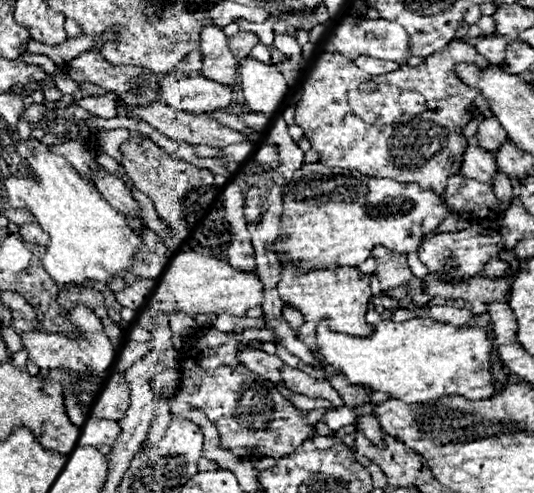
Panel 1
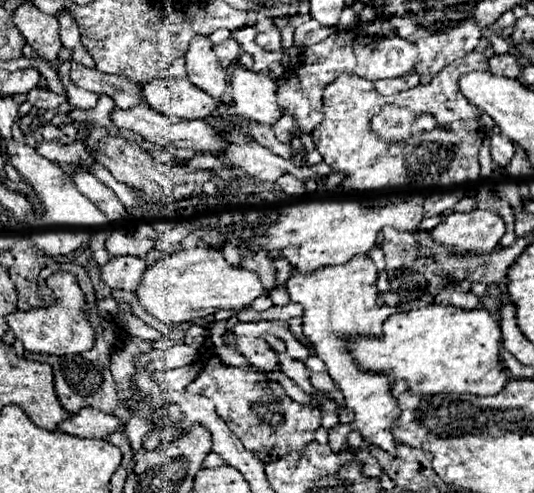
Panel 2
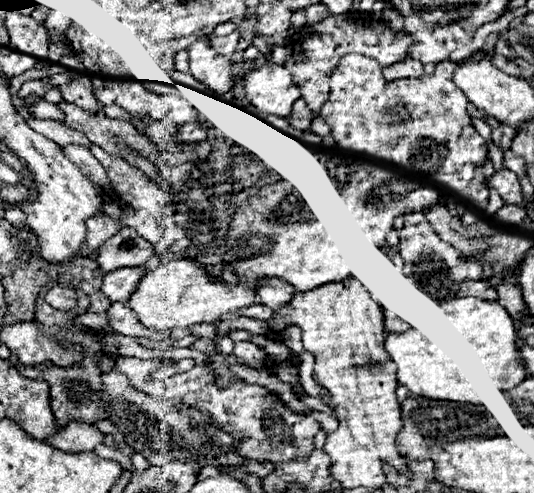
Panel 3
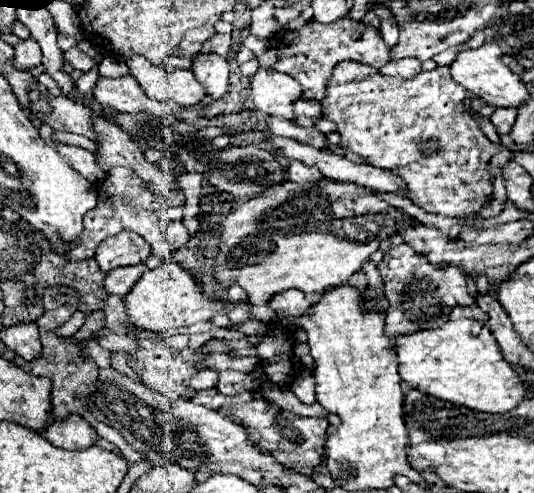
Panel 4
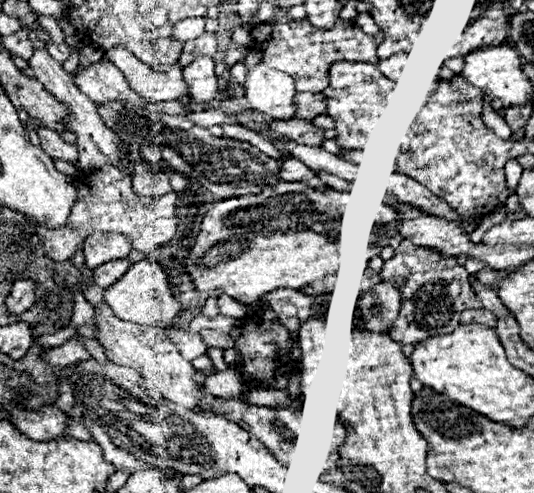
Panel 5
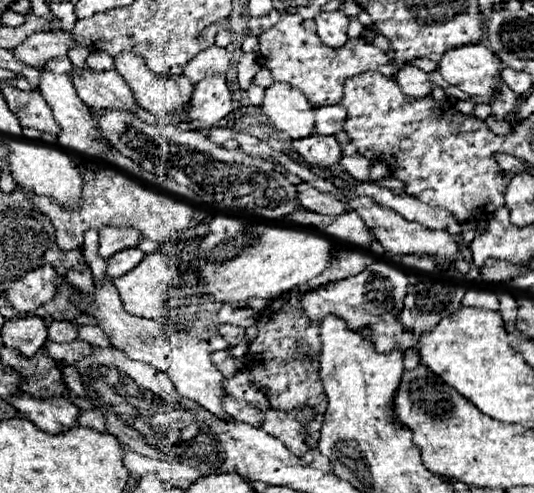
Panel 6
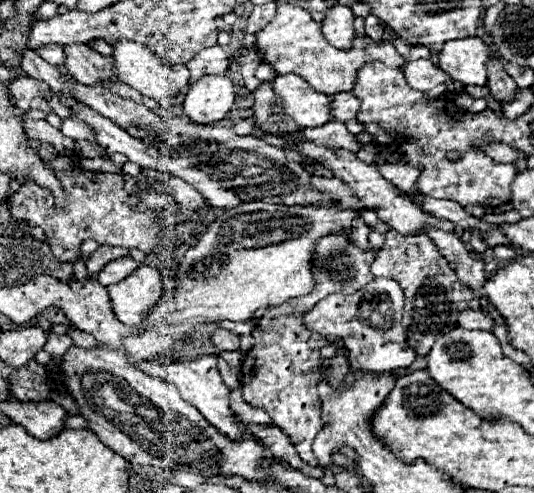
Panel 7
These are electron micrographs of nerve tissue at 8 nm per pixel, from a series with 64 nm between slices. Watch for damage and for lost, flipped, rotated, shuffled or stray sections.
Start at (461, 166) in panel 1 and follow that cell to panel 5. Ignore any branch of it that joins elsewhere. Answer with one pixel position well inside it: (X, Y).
(532, 189)

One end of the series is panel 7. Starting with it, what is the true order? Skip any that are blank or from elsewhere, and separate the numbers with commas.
7, 6, 5, 4, 3, 2, 1

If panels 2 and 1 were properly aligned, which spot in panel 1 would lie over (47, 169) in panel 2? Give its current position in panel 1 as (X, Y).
(51, 154)

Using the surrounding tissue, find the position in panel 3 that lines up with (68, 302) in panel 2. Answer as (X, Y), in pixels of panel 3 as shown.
(67, 317)

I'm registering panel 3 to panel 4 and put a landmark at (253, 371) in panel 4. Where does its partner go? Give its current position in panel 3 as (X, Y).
(250, 370)

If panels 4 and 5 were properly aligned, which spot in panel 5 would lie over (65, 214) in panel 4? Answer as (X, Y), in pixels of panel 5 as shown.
(54, 211)

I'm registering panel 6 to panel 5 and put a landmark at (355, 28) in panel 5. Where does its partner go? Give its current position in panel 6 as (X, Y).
(362, 41)

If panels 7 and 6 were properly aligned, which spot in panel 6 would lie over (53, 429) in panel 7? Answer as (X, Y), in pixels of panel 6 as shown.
(56, 421)

